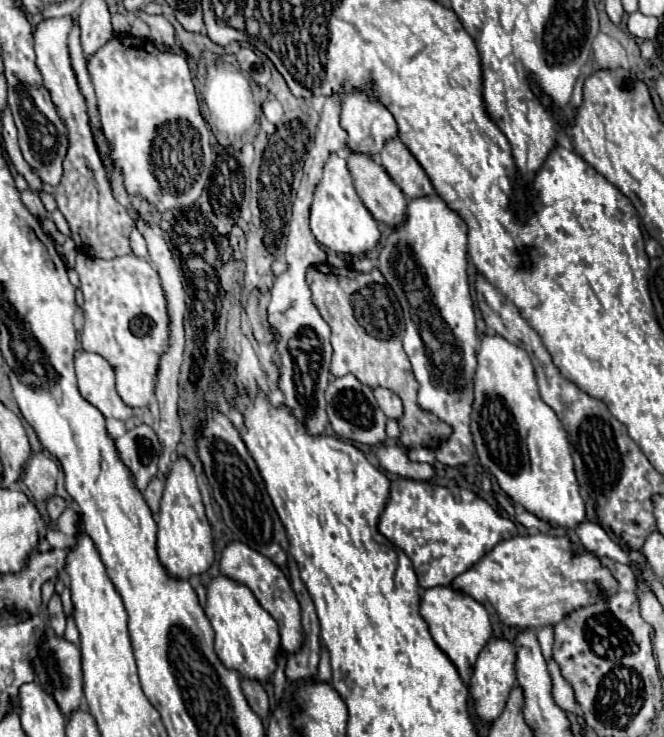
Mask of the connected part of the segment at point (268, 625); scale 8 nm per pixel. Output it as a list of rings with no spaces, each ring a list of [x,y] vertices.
[[[217,576],[207,584],[207,604],[203,612],[215,632],[215,654],[219,660],[245,678],[257,678],[259,682],[271,680],[281,650],[279,628],[271,614],[261,608],[253,592],[227,576]]]

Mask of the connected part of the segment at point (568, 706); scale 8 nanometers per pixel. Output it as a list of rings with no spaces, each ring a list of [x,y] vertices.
[[[549,660],[547,668],[549,668],[549,674],[551,674],[551,682],[553,682],[551,696],[553,696],[555,704],[563,712],[567,712],[567,714],[577,712],[577,702],[575,702],[575,696],[573,696],[573,686],[563,678],[559,664],[555,660]]]

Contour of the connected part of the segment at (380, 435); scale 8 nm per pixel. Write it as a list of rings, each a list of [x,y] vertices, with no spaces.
[[[345,374],[345,376],[329,382],[329,386],[325,390],[325,400],[327,400],[327,416],[331,422],[331,428],[337,436],[357,442],[357,444],[365,444],[365,446],[377,446],[387,438],[387,434],[385,434],[387,418],[383,414],[383,410],[377,406],[377,400],[373,398],[371,388],[361,384],[353,374]]]

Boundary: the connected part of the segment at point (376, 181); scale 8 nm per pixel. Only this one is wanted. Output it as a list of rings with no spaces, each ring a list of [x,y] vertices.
[[[349,150],[349,156],[347,156],[347,168],[353,176],[353,184],[355,184],[355,190],[357,194],[361,196],[363,204],[367,206],[367,210],[373,214],[375,220],[381,220],[389,230],[393,226],[399,226],[405,218],[405,194],[401,192],[401,188],[391,180],[391,176],[385,172],[385,168],[369,154],[365,152],[353,152]]]

